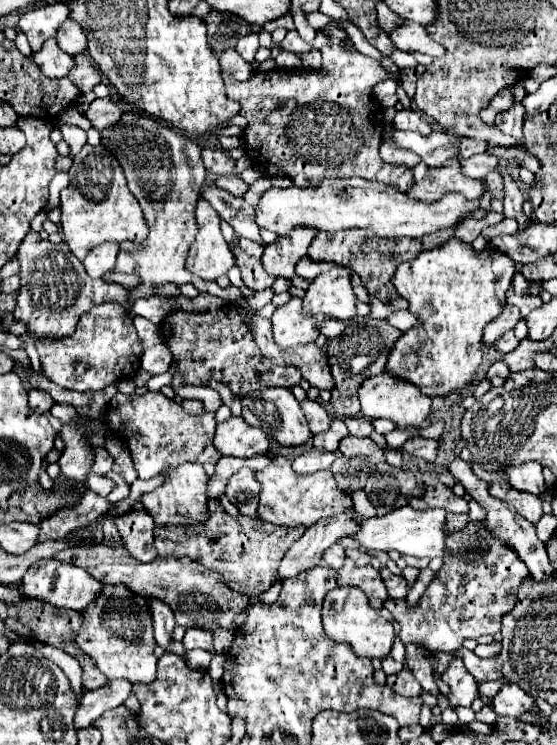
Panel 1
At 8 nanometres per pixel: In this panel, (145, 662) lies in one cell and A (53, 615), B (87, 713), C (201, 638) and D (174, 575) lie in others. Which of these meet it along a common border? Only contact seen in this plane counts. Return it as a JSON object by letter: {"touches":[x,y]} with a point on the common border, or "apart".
{"A":{"touches":[85,652]},"B":{"touches":[121,679]},"C":"apart","D":{"touches":[127,587]}}

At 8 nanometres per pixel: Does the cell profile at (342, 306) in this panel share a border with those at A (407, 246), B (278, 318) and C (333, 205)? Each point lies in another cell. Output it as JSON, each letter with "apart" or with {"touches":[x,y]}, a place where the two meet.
{"A":{"touches":[347,267]},"B":{"touches":[309,314]},"C":"apart"}

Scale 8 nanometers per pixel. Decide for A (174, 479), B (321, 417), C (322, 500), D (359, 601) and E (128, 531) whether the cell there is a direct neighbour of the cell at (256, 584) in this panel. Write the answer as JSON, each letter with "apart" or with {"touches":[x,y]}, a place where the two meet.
{"A":{"touches":[205,518]},"B":"apart","C":{"touches":[282,526]},"D":"apart","E":{"touches":[154,541]}}

